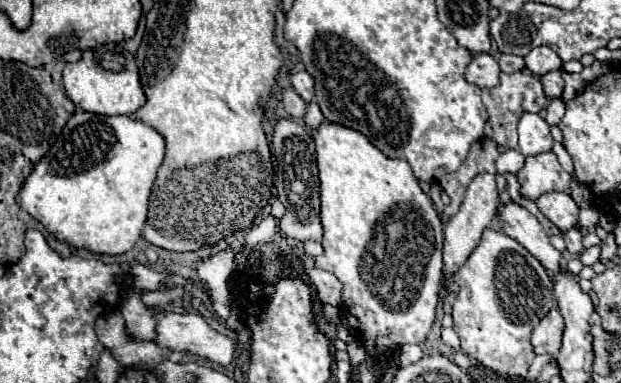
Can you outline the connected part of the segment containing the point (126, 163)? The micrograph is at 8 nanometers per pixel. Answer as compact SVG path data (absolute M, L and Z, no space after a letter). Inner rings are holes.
M77 110L65 124L57 144L35 164L17 194L17 204L37 218L57 240L97 254L125 254L141 238L151 188L163 156L165 138L145 122L129 116L101 116Z

